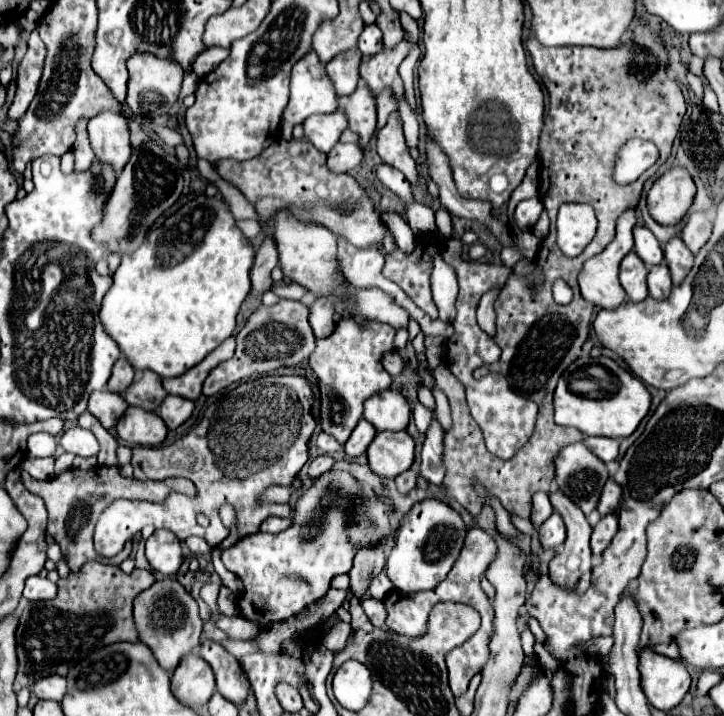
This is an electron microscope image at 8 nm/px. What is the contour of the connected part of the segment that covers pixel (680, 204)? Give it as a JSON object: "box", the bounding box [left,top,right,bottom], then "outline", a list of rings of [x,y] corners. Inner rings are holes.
{"box":[647,167,695,225],"outline":[[[671,167],[651,187],[647,207],[661,225],[677,225],[695,197],[695,181],[685,167]]]}

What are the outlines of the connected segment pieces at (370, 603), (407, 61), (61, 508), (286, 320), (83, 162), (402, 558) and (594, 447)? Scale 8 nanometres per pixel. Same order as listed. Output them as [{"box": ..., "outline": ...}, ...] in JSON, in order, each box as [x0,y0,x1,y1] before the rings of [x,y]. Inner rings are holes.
[{"box":[361,599,385,627],"outline":[[[361,599],[361,607],[365,611],[365,615],[369,617],[369,621],[375,625],[375,627],[381,627],[385,623],[385,605],[381,601],[375,601],[375,599]]]},{"box":[399,32,421,111],"outline":[[[405,32],[403,39],[409,42],[412,47],[409,55],[403,60],[399,67],[399,74],[404,83],[406,99],[412,110],[414,111],[416,108],[416,99],[414,93],[414,75],[419,62],[421,51],[417,44],[414,44],[409,40]]]},{"box":[21,467,195,571],"outline":[[[95,467],[89,471],[79,471],[79,469],[69,469],[61,475],[55,475],[45,481],[37,481],[29,477],[27,473],[21,473],[23,485],[39,495],[45,501],[45,507],[49,511],[49,523],[47,523],[47,533],[61,545],[61,553],[69,565],[71,571],[77,571],[83,563],[95,559],[99,563],[113,563],[121,565],[123,559],[129,557],[131,553],[131,543],[125,545],[125,549],[107,559],[101,557],[95,547],[93,547],[93,529],[99,519],[99,513],[103,513],[115,499],[139,499],[139,501],[163,501],[169,491],[179,491],[185,495],[195,495],[195,485],[189,479],[165,479],[165,481],[141,481],[135,477],[123,477],[117,467]]]},{"box":[203,299,315,397],"outline":[[[281,299],[273,307],[261,305],[249,317],[243,331],[237,333],[235,355],[229,361],[223,361],[221,365],[217,365],[209,373],[209,377],[205,379],[203,395],[209,397],[209,395],[215,395],[221,389],[233,385],[233,383],[249,379],[253,375],[261,375],[261,373],[267,373],[267,371],[273,371],[279,367],[295,367],[295,365],[307,361],[307,357],[315,349],[315,337],[313,337],[313,331],[309,327],[307,315],[309,315],[309,309],[301,301]]]},{"box":[73,117,95,171],"outline":[[[87,117],[81,119],[77,123],[77,141],[73,145],[73,153],[75,153],[75,169],[83,171],[91,165],[91,161],[95,159],[95,153],[93,153],[93,147],[91,147],[91,141],[89,141],[89,133],[87,133]]]},{"box":[385,499,467,593],"outline":[[[425,499],[421,503],[415,503],[411,511],[401,519],[401,525],[393,537],[393,547],[389,551],[385,565],[387,577],[403,593],[415,593],[437,587],[447,577],[455,559],[459,557],[465,533],[467,531],[463,519],[449,505],[435,499]]]},{"box":[585,437,619,463],"outline":[[[587,437],[585,445],[601,457],[601,461],[609,463],[615,461],[619,455],[619,439],[609,439],[609,437]]]}]

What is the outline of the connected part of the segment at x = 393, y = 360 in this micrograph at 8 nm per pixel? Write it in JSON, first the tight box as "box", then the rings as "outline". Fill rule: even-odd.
{"box":[383,351,405,375],"outline":[[[393,351],[393,353],[387,353],[387,355],[383,355],[383,367],[385,367],[385,371],[389,373],[389,375],[399,375],[401,371],[403,371],[403,367],[405,367],[405,361],[401,359],[401,355],[397,353],[397,351]]]}

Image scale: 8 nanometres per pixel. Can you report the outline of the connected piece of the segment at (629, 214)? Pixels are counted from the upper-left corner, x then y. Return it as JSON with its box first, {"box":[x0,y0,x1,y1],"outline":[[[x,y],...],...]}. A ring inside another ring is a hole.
{"box":[579,209,635,309],"outline":[[[627,209],[619,221],[617,221],[617,235],[615,239],[605,247],[603,253],[591,257],[589,261],[585,261],[581,273],[579,273],[579,285],[581,285],[581,295],[585,297],[585,301],[601,307],[601,309],[617,309],[623,301],[625,301],[625,291],[619,283],[619,263],[623,261],[623,257],[633,249],[633,227],[635,227],[635,211]]]}

